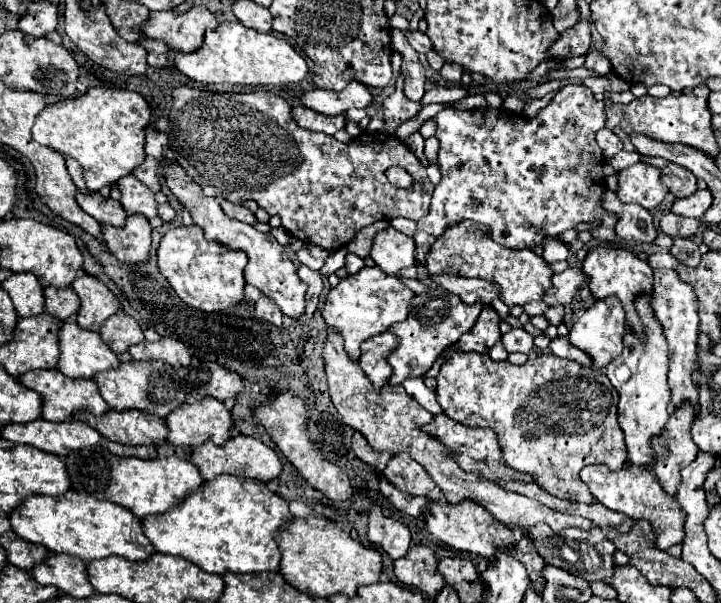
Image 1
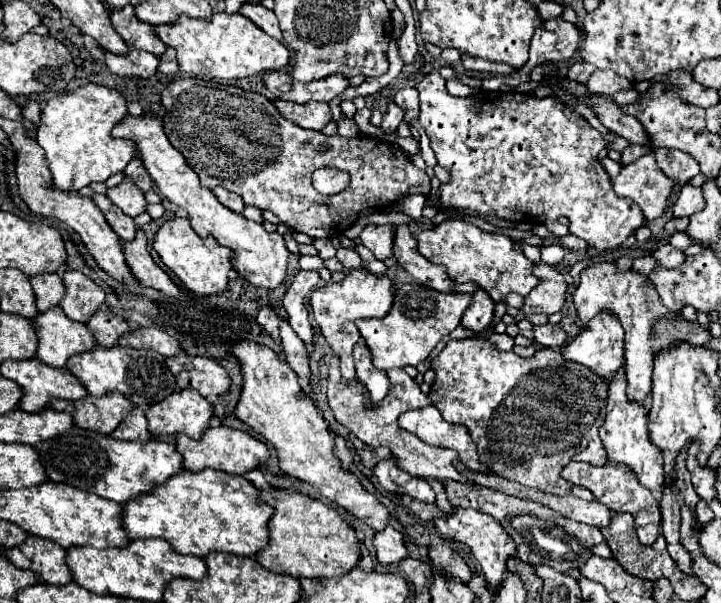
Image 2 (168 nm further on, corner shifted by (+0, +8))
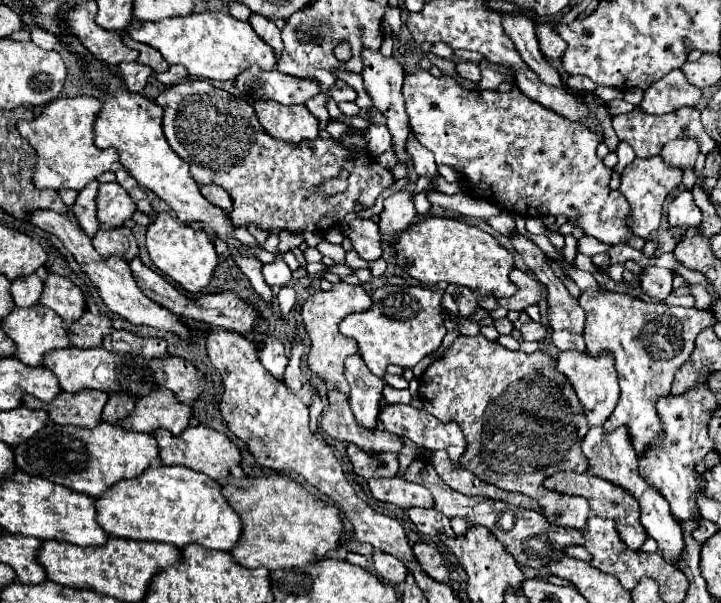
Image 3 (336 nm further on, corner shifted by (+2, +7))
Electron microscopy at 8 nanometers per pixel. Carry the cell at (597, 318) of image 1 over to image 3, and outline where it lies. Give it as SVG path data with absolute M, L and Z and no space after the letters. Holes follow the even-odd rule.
M564 351L558 357L556 363L556 371L560 371L564 377L568 377L568 381L572 383L584 413L588 417L590 427L600 427L614 411L618 397L620 397L620 389L618 389L618 375L614 369L614 359L610 355L600 355L600 357L592 357L588 353L578 353L578 351Z

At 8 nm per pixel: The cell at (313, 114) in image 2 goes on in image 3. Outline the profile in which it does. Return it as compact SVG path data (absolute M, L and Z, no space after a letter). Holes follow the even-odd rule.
M254 101L252 107L260 125L264 125L264 131L276 139L298 145L304 139L318 137L318 119L304 105L284 107L272 101Z

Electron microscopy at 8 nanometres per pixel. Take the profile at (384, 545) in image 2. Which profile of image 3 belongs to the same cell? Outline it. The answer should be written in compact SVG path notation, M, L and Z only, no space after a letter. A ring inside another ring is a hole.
M374 551L374 569L378 571L378 575L382 575L382 579L390 585L400 585L404 583L406 579L406 569L404 565L394 559L392 555L388 553L382 553L382 551Z

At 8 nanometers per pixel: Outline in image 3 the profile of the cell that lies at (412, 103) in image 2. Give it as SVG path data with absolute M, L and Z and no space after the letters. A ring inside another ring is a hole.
M410 133L408 137L408 153L414 161L414 169L418 175L424 175L430 179L430 191L436 191L436 177L438 177L438 169L436 169L436 163L434 163L434 155L422 147L416 139L414 133Z

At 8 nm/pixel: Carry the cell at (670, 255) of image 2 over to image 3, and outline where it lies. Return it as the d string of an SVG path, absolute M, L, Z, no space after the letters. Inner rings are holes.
M646 267L640 277L642 291L658 301L664 301L672 291L672 273L660 267Z

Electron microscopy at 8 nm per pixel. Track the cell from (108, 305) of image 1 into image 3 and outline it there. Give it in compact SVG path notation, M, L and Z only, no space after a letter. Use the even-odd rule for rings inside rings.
M52 273L44 281L44 291L42 291L42 297L38 303L54 309L62 317L64 325L76 323L80 319L80 315L84 313L82 291L74 283L70 283L70 279L52 275Z

